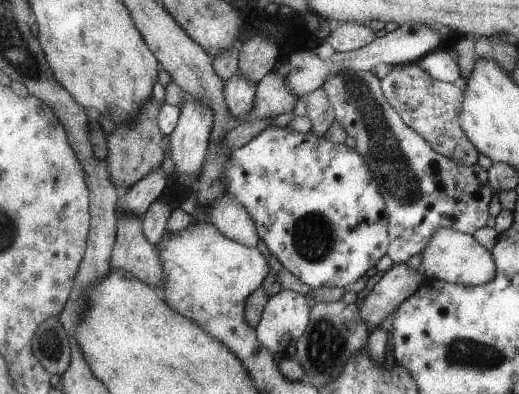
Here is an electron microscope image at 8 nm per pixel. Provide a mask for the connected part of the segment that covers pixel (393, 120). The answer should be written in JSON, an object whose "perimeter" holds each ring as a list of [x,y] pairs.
{"perimeter":[[[342,71],[342,73],[338,73],[338,75],[328,77],[321,88],[324,89],[324,93],[326,93],[326,97],[328,97],[332,109],[334,109],[336,115],[335,120],[344,127],[344,131],[346,131],[347,135],[356,139],[355,148],[358,150],[358,153],[366,159],[366,163],[369,164],[370,171],[372,171],[372,177],[374,177],[374,181],[376,181],[378,187],[380,187],[380,193],[382,193],[382,197],[385,201],[385,211],[387,213],[387,223],[390,232],[389,256],[394,264],[404,263],[408,261],[412,255],[422,253],[422,249],[430,243],[432,235],[442,228],[454,229],[454,231],[473,235],[473,233],[476,233],[481,227],[486,226],[486,221],[488,221],[490,215],[489,203],[492,201],[494,194],[493,187],[489,183],[488,171],[478,164],[471,166],[460,165],[458,161],[448,159],[446,156],[439,153],[423,136],[418,135],[418,132],[405,122],[404,117],[402,117],[397,109],[389,103],[389,100],[385,98],[385,94],[381,89],[381,80],[378,79],[376,74],[372,74],[372,72],[369,71]]]}

